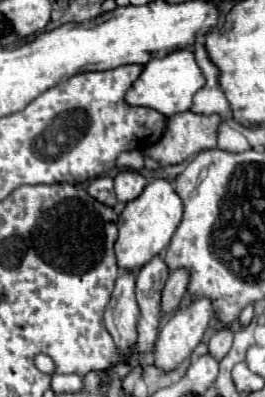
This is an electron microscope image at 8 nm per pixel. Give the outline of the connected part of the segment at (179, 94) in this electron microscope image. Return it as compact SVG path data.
M183 49L183 51L175 51L163 59L153 59L143 67L141 77L135 81L135 85L129 89L127 93L127 103L131 105L143 105L143 107L151 107L167 117L187 111L193 103L195 93L205 85L205 75L201 73L193 51Z

